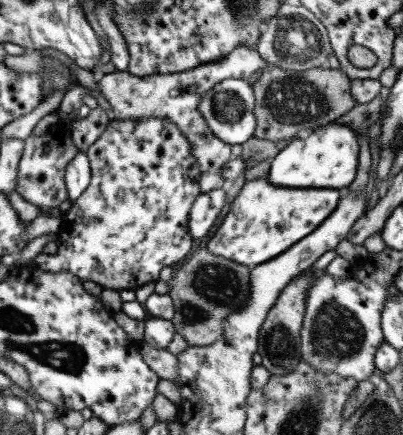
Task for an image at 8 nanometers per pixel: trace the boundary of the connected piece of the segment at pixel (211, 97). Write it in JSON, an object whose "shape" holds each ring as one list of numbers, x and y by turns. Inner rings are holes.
{"shape":[[227,78,213,85,207,93,203,93,197,110,207,121,209,130,213,131,217,138,233,146,243,145,247,140,254,137,257,118,253,113,253,107,255,107,255,94,252,85,247,80]]}

